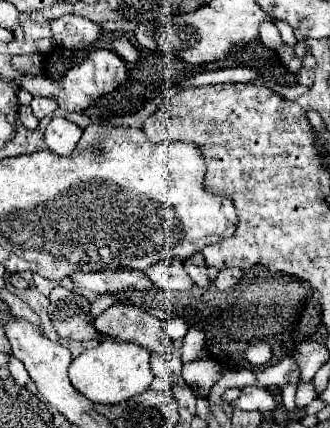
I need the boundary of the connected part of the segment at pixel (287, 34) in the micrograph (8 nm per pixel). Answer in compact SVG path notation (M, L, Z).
M281 20L281 22L277 22L277 28L279 28L279 32L281 32L281 38L283 38L283 42L287 44L287 46L297 46L297 38L295 38L295 34L293 34L293 30L291 30L291 26L285 22L285 20Z

